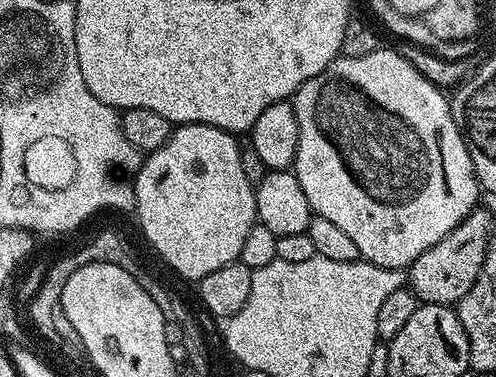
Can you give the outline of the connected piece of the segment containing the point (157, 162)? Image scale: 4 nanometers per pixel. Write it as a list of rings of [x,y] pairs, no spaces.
[[[182,124],[171,129],[170,139],[160,148],[145,155],[134,175],[137,224],[144,236],[157,242],[158,250],[182,270],[182,274],[202,274],[216,272],[224,264],[232,264],[240,259],[240,248],[248,236],[248,228],[256,225],[256,204],[254,186],[244,176],[240,168],[242,150],[235,135],[208,124]]]

